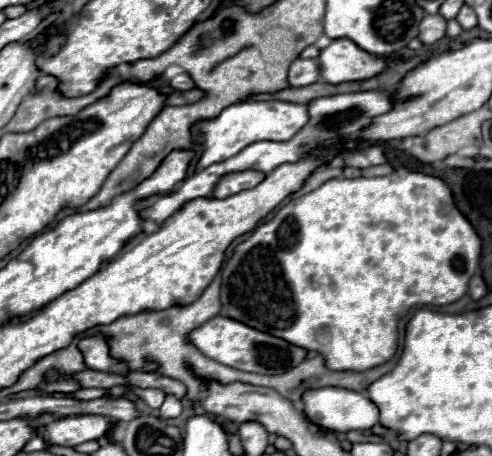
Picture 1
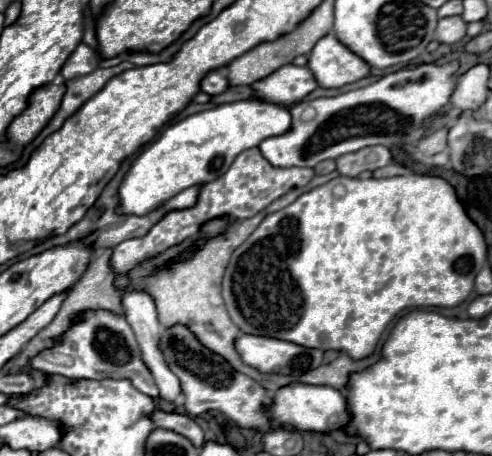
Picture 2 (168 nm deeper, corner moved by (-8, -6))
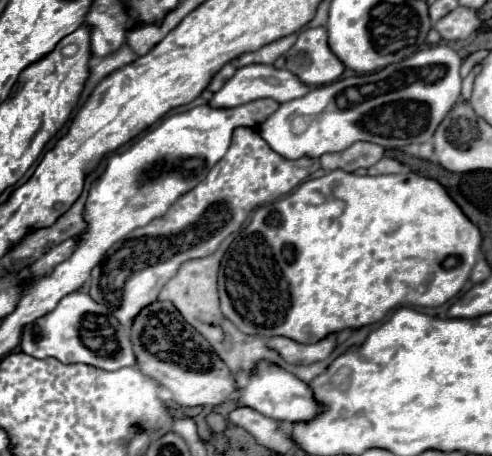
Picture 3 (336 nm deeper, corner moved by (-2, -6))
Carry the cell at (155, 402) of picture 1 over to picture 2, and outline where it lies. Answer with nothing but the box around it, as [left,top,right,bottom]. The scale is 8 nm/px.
[30,311,158,397]

